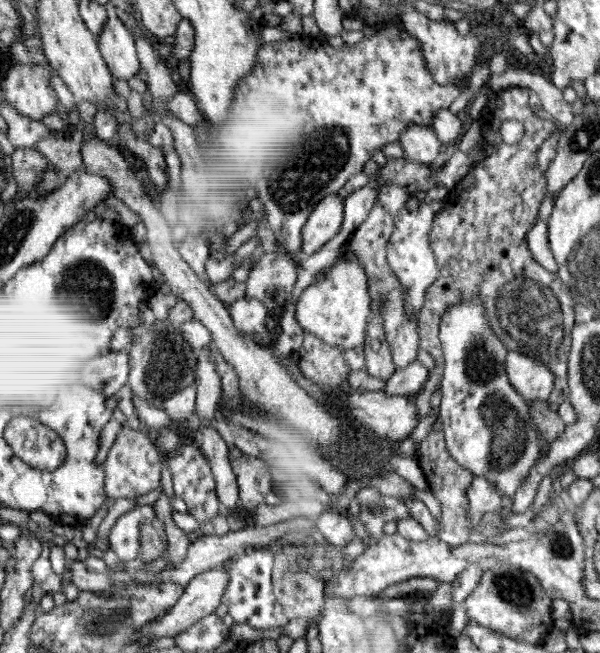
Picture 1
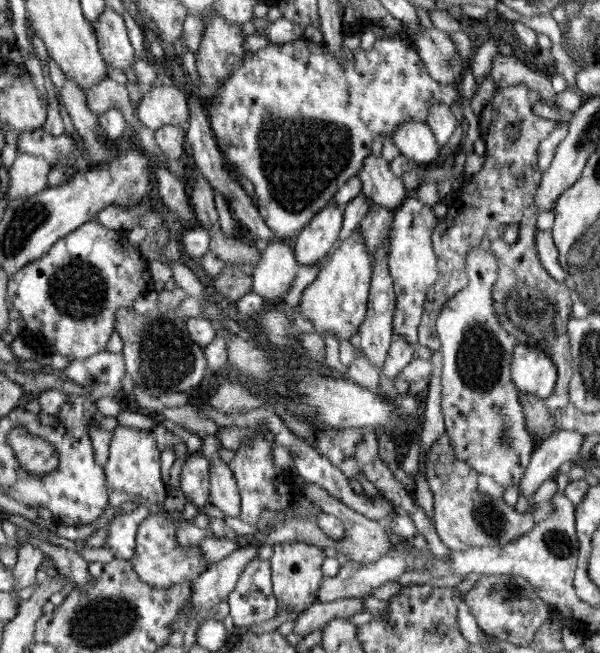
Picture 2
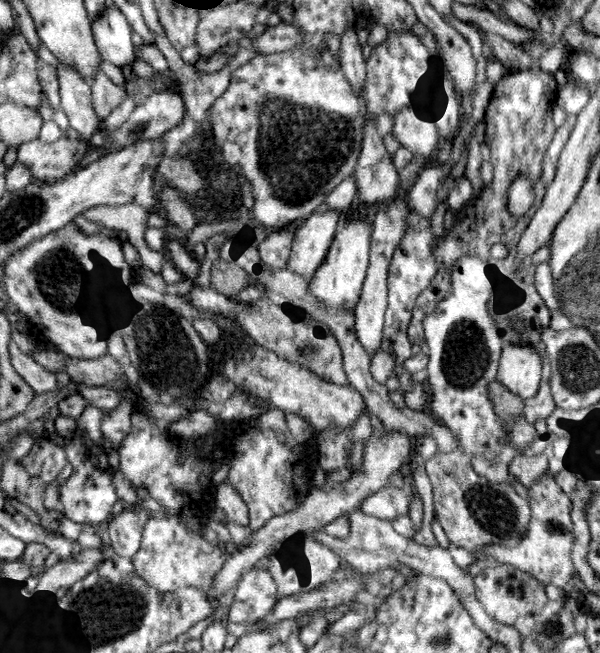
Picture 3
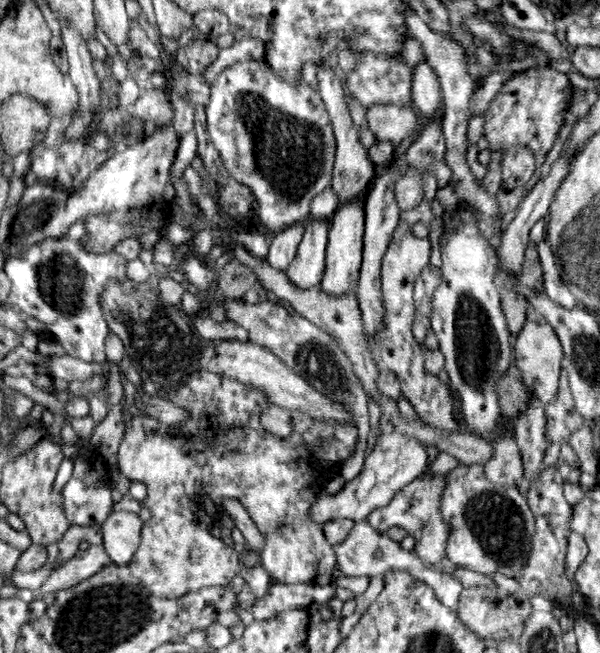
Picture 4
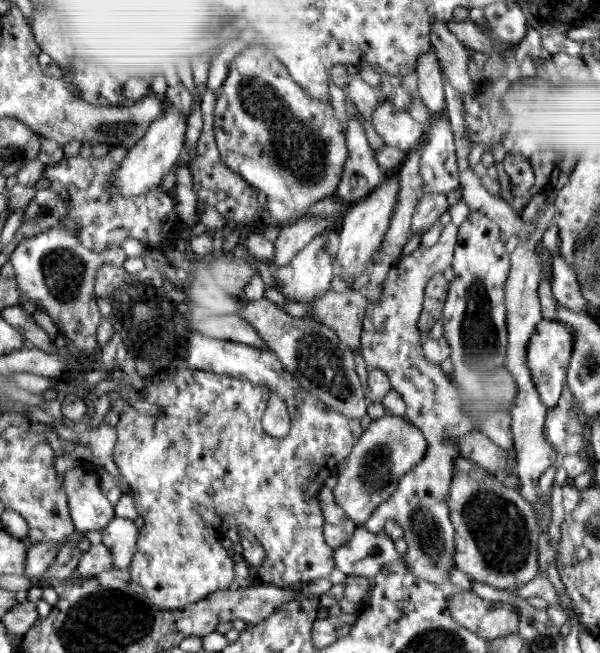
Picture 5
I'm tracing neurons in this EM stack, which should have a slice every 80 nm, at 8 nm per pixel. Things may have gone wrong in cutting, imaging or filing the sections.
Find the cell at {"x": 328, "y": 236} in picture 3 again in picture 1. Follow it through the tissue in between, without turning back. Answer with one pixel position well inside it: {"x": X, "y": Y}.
{"x": 327, "y": 220}

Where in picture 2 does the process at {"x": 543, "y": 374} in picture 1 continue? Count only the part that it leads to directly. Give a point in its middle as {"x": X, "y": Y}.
{"x": 533, "y": 374}

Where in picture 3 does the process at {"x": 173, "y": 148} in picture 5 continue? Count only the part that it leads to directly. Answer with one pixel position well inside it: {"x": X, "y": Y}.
{"x": 124, "y": 177}

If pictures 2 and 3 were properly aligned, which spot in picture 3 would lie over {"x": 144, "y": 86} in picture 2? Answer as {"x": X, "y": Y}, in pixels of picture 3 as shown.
{"x": 146, "y": 93}

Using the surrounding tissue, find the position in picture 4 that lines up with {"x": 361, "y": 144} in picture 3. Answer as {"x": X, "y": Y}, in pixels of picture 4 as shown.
{"x": 341, "y": 147}

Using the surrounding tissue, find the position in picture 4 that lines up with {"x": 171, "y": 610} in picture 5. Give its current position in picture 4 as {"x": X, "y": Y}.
{"x": 174, "y": 604}

